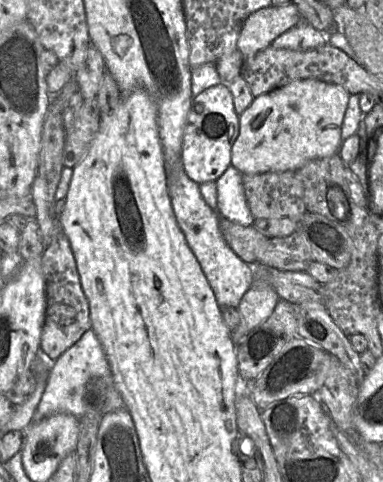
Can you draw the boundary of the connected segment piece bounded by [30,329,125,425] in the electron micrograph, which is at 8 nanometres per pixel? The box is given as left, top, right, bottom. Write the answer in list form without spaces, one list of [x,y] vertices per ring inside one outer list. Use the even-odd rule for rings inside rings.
[[[90,329],[61,356],[54,360],[47,386],[43,396],[32,416],[30,425],[36,424],[44,418],[58,413],[69,413],[76,418],[85,415],[89,405],[85,400],[85,387],[89,380],[101,379],[106,383],[105,401],[101,403],[100,414],[125,409],[123,399],[115,386],[111,369],[96,333]]]

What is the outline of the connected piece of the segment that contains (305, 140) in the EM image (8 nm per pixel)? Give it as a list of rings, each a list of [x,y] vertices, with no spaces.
[[[316,79],[292,82],[257,96],[239,115],[240,131],[231,151],[231,165],[241,174],[259,174],[298,170],[307,162],[339,154],[342,145],[342,125],[350,93],[342,86]]]

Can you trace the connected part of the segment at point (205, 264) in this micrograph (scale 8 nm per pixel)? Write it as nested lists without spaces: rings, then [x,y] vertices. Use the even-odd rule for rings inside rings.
[[[181,162],[170,164],[166,169],[168,190],[175,217],[186,241],[198,259],[202,270],[215,294],[219,306],[235,307],[255,280],[256,265],[243,261],[228,245],[219,228],[220,214],[203,199],[200,184],[191,180]]]

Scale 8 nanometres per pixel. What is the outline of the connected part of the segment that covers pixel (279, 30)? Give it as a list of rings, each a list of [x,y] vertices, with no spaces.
[[[293,3],[259,9],[245,18],[237,48],[244,57],[251,56],[302,22],[302,15]]]

